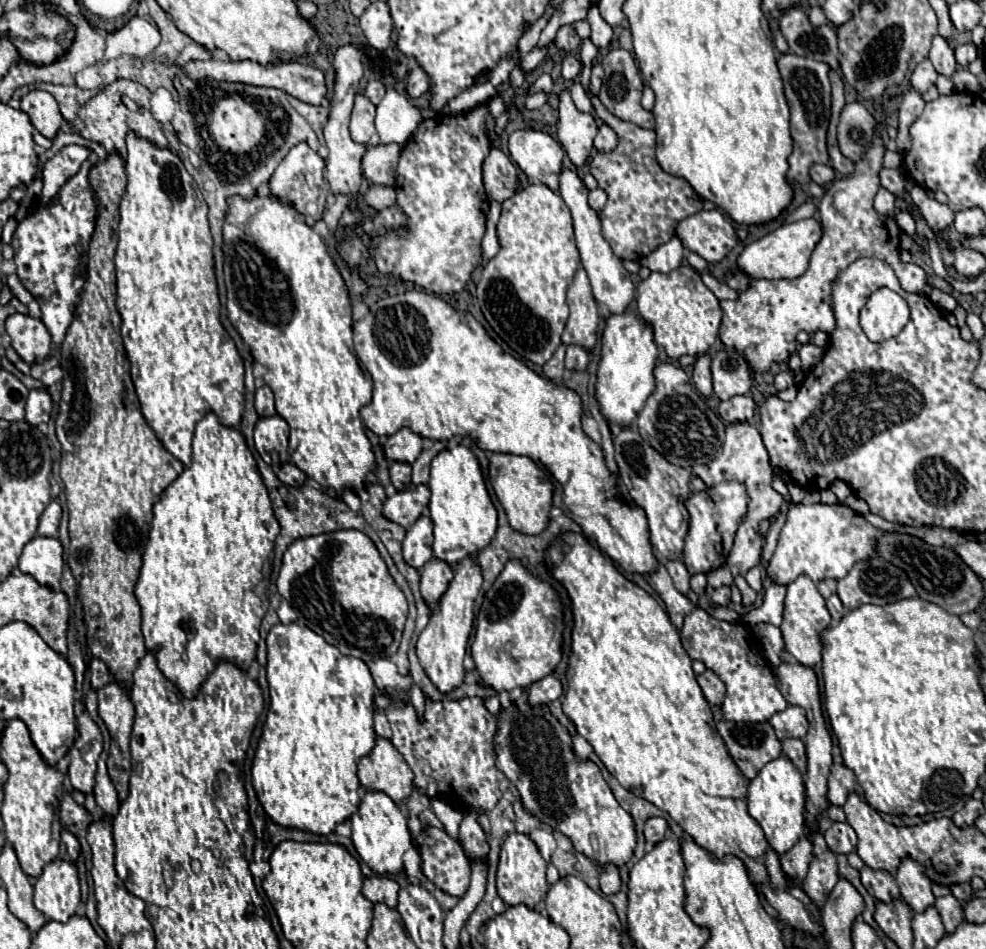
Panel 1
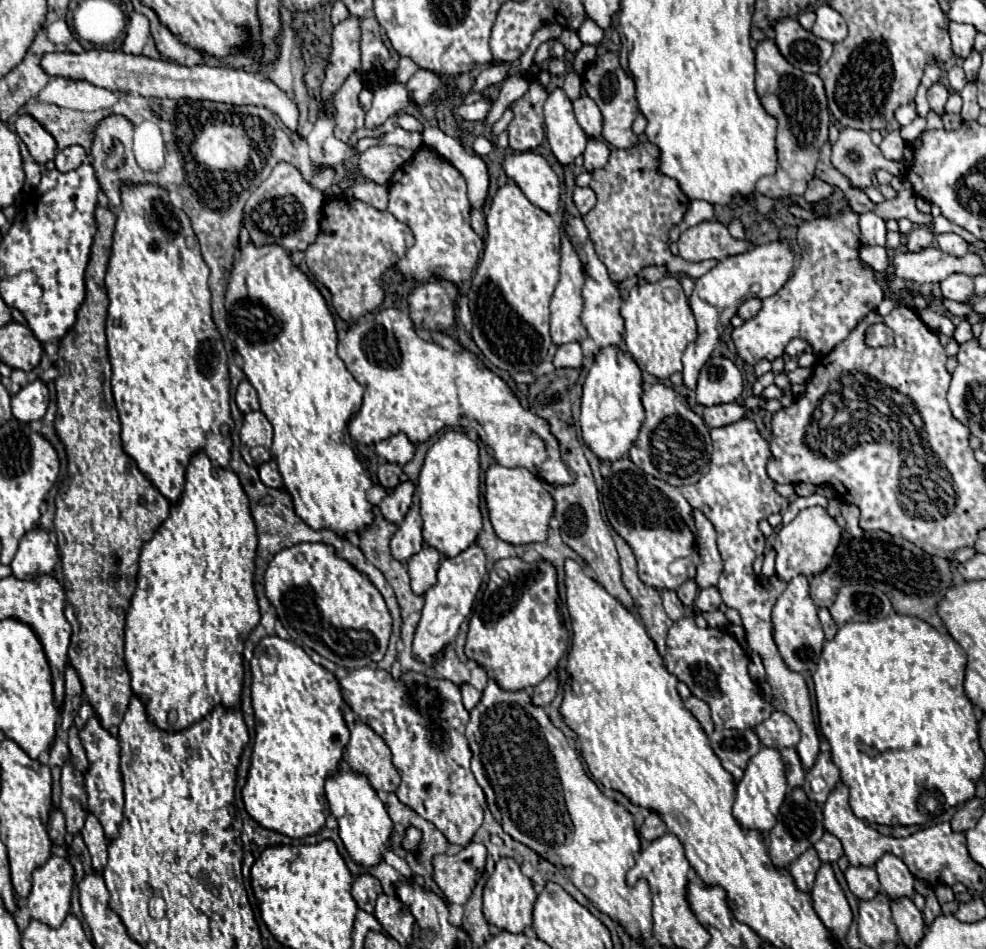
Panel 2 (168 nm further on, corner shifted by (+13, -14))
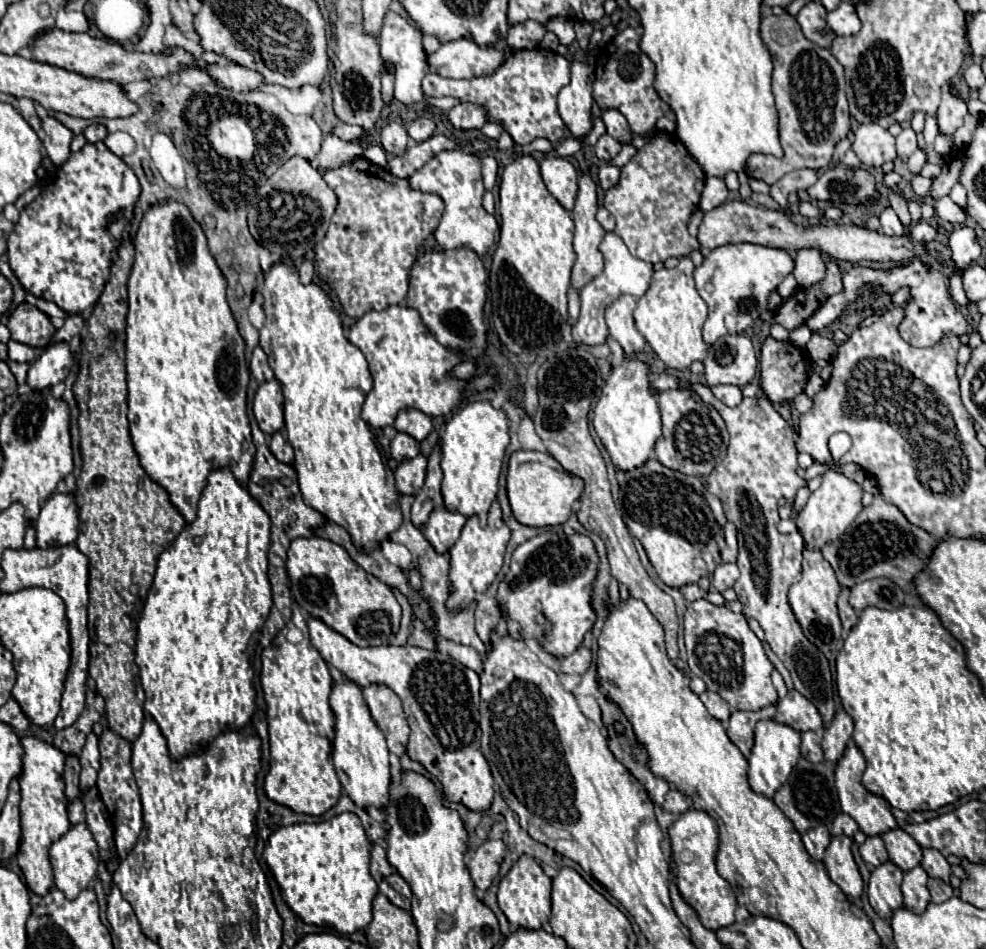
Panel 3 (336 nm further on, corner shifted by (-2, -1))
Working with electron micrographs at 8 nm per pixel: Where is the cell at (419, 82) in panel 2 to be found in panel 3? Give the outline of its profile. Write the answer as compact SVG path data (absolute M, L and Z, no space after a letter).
M473 38L443 42L437 52L429 54L429 68L445 78L489 76L503 64L505 52L495 46L479 46Z

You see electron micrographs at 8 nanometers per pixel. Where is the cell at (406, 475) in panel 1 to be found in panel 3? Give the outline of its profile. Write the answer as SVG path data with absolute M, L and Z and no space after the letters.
M397 432L397 436L391 440L391 456L397 462L403 462L415 458L417 454L419 454L419 442L405 432Z

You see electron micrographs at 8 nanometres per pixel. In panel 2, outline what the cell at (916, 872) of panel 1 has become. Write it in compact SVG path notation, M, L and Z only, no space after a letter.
M886 853L874 867L880 879L882 891L892 901L914 895L914 875L908 871L908 867L898 857Z

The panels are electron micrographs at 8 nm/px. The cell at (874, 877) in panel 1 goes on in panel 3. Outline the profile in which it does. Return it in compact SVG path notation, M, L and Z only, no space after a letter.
M869 836L869 838L859 846L859 852L861 852L863 860L865 860L869 866L879 866L879 864L883 864L883 862L889 860L881 836Z

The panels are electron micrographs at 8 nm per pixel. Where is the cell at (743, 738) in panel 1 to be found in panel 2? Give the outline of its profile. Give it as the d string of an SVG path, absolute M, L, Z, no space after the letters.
M722 729L722 731L714 731L708 739L722 767L728 773L732 773L736 783L744 777L744 767L748 765L752 755L760 751L760 741L752 729L746 729L746 731Z

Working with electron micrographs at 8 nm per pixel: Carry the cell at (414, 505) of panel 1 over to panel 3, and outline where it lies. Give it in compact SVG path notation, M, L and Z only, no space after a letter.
M419 452L413 460L401 462L395 468L395 482L401 494L415 494L425 480L425 470L427 470L427 458Z

